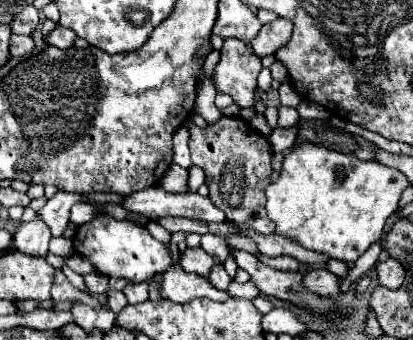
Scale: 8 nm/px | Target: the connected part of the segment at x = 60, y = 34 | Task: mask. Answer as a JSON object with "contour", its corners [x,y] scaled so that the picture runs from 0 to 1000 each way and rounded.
{"contour":[[[136,74],[131,91],[126,91],[107,121],[111,121],[116,132],[140,138],[140,144],[165,144],[165,138],[174,138],[179,115],[184,115],[184,97],[179,97],[179,91],[169,91],[169,85],[150,79],[150,74]]]}

